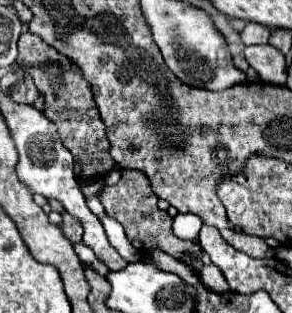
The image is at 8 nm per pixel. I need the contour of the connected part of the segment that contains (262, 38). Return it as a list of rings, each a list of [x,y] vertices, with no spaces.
[[[246,24],[244,30],[240,32],[240,40],[242,44],[250,46],[250,44],[266,44],[270,38],[270,30],[266,26],[260,26],[260,24]]]

